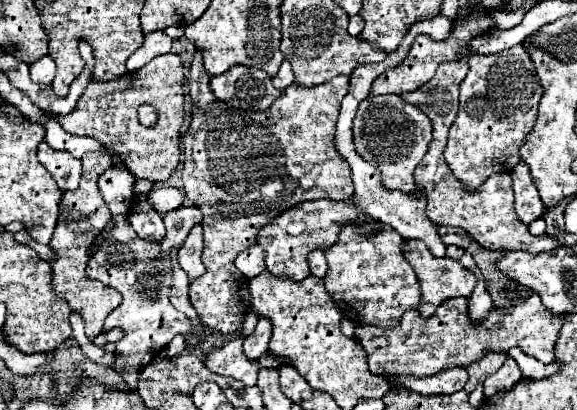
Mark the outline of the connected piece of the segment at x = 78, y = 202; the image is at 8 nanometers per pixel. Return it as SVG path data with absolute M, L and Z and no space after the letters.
M90 152L82 156L82 164L84 164L84 176L82 182L76 190L68 190L64 192L62 200L60 200L60 214L58 214L58 224L56 230L52 234L50 246L54 248L54 252L58 254L58 260L52 264L52 272L54 272L54 290L58 296L62 296L70 310L80 312L84 322L86 322L86 336L90 340L94 340L104 326L104 318L122 302L122 296L118 290L102 284L102 282L94 282L88 280L84 276L86 270L86 262L88 262L88 250L90 244L94 242L94 238L100 234L100 230L110 222L110 210L104 202L104 198L100 196L100 188L98 188L98 178L100 174L104 174L110 166L114 166L114 160L110 154L106 152Z

